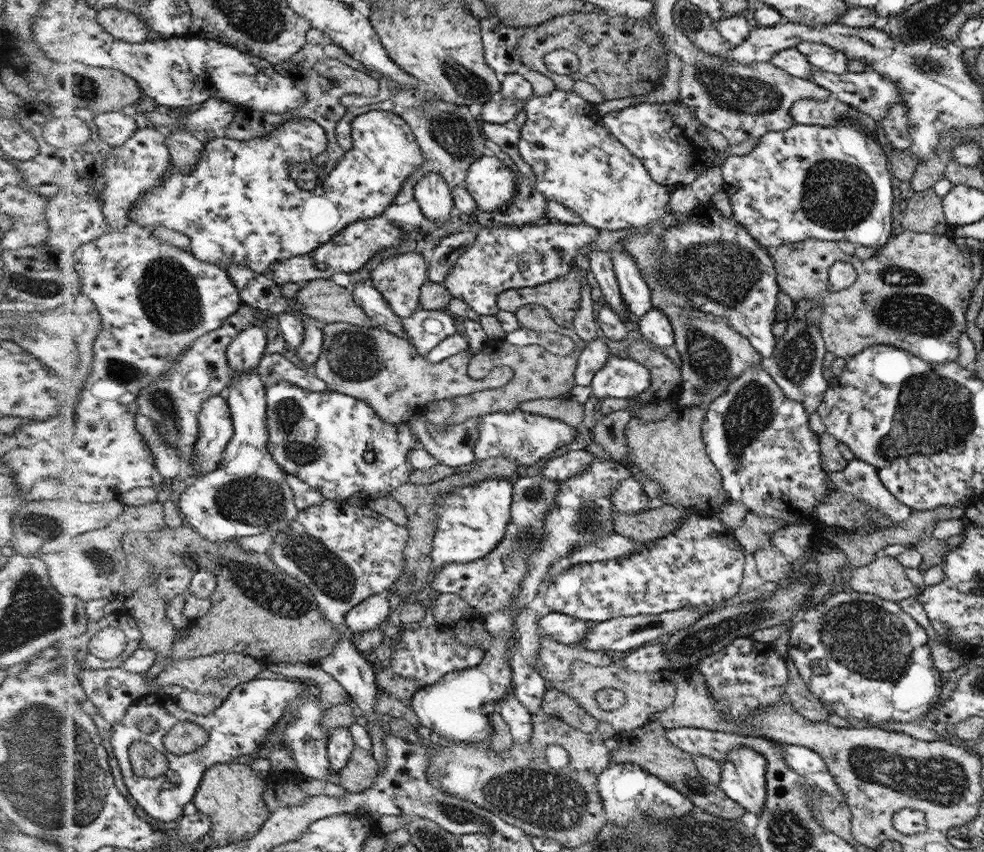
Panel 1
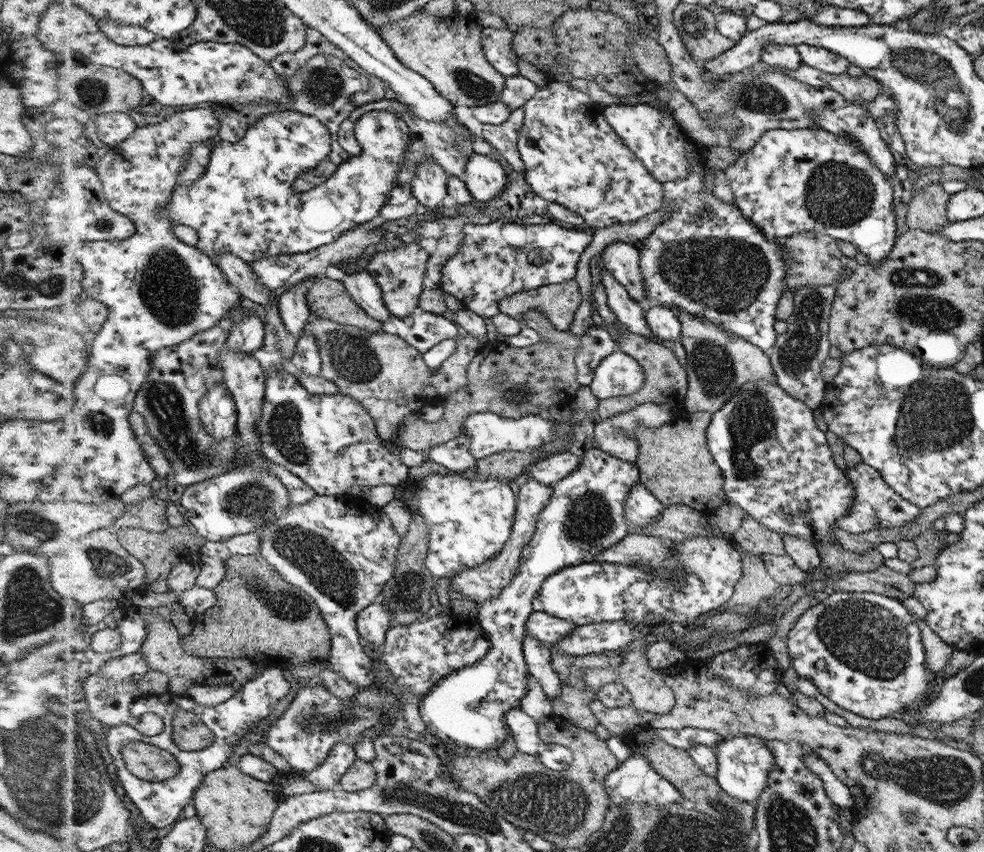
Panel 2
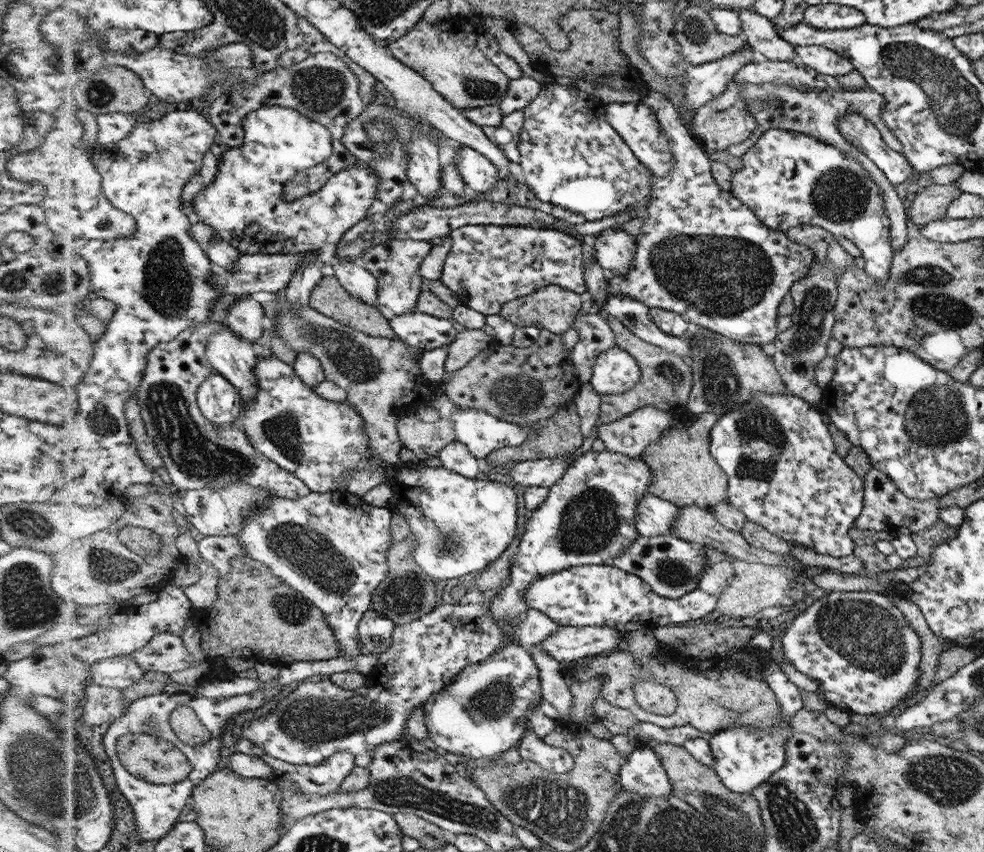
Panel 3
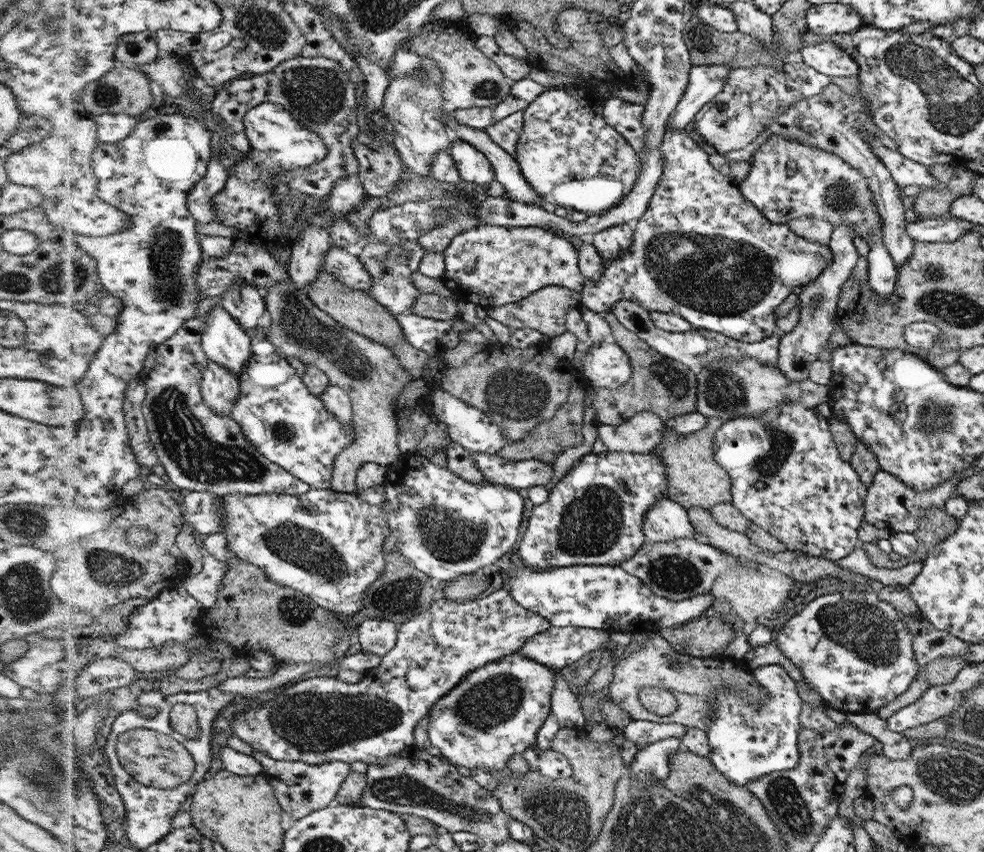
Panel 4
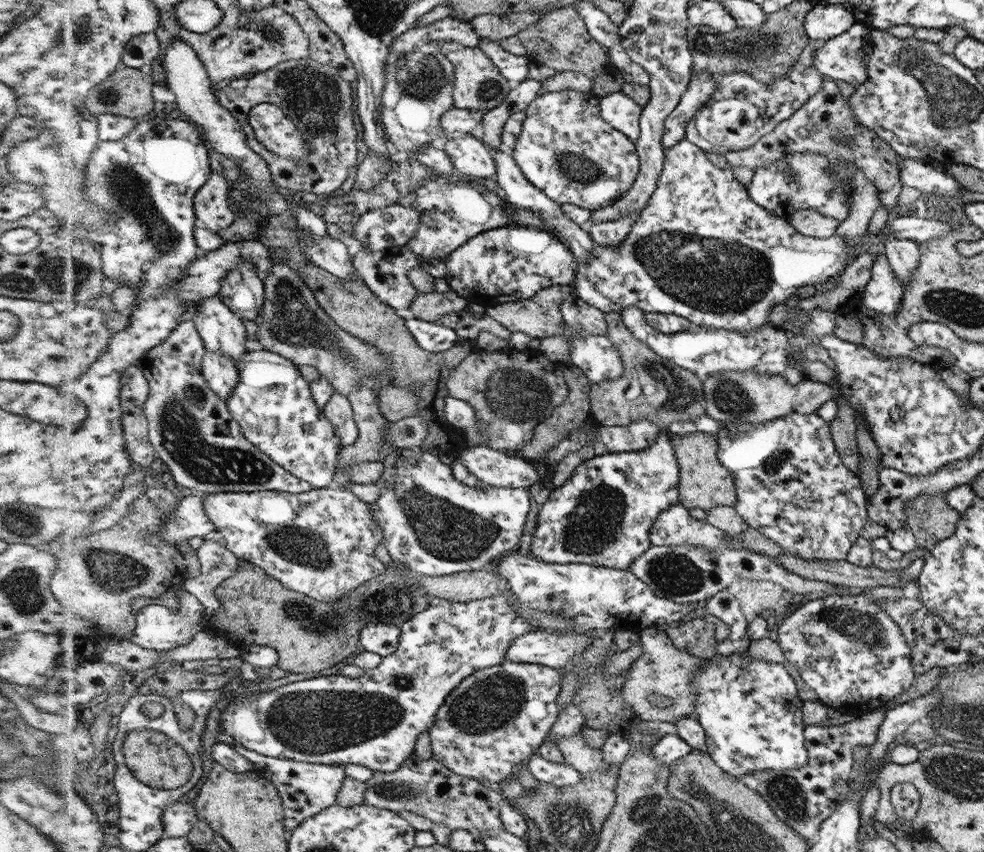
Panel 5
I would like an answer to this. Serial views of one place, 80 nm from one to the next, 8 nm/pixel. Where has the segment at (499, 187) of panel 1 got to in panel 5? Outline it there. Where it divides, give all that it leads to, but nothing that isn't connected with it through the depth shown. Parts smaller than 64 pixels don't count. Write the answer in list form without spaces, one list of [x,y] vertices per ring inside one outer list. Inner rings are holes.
[[[468,133],[463,138],[448,140],[444,146],[452,165],[462,175],[475,176],[482,179],[494,179],[496,175],[495,161],[489,148]]]

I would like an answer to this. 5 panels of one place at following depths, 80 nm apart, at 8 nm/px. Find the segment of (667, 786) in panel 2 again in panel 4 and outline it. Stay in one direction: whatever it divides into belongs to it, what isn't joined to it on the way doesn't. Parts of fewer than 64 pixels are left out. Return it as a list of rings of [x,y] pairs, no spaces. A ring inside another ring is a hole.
[[[666,738],[638,751],[634,762],[629,766],[631,774],[645,784],[665,780],[670,770],[669,756],[682,750],[680,738]]]

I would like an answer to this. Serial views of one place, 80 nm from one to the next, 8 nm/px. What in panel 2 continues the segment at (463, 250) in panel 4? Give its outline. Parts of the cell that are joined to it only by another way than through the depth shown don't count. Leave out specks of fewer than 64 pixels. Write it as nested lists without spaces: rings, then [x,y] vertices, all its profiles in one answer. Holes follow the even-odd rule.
[[[491,222],[488,224],[467,224],[463,226],[464,241],[459,251],[444,265],[441,282],[445,292],[458,298],[467,310],[476,312],[483,318],[499,314],[499,304],[504,297],[523,290],[540,288],[550,284],[576,282],[576,272],[580,254],[589,246],[593,237],[591,230],[568,229],[554,223],[524,225],[522,222]]]

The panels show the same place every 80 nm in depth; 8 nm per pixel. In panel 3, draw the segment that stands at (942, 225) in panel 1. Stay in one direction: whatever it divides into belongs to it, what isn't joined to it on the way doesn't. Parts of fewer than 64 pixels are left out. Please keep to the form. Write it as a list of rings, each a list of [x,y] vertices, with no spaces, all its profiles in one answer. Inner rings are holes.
[[[934,184],[911,197],[910,221],[919,229],[933,220],[947,219],[948,206],[956,200],[962,191],[954,184]]]

